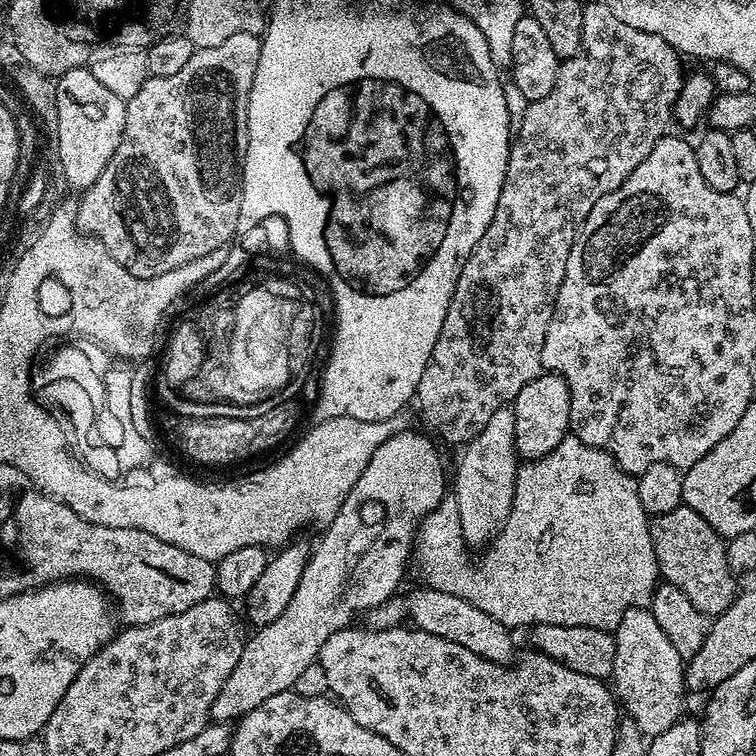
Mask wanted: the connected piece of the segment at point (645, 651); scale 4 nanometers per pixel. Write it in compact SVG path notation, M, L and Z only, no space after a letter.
M628 608L614 629L615 656L614 670L611 679L615 695L623 706L629 719L632 719L645 737L657 736L663 730L668 730L685 715L686 694L688 687L684 681L684 658L670 643L670 638L662 631L655 621L651 609Z

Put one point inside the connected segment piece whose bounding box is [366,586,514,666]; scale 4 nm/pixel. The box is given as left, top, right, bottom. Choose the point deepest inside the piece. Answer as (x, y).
(450, 617)

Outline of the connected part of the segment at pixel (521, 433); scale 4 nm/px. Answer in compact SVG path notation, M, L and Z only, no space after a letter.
M555 374L535 376L516 395L511 405L514 414L516 455L521 461L537 460L554 450L570 432L570 390L566 382Z

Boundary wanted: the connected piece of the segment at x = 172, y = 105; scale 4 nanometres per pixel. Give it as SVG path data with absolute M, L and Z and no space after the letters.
M234 34L234 38L226 38L226 42L222 42L222 46L210 46L209 48L195 49L190 58L190 62L186 62L186 66L182 66L182 70L170 74L170 78L158 78L157 76L149 76L148 81L142 86L142 90L138 90L138 94L134 94L134 98L130 98L126 102L126 126L122 130L122 138L118 142L118 146L114 150L114 154L110 158L110 162L106 166L106 170L102 170L102 174L98 174L98 182L94 182L94 186L83 189L80 205L75 205L76 228L81 233L92 236L98 241L103 248L108 251L110 258L114 258L114 262L118 262L118 266L122 266L126 270L130 270L138 278L154 278L158 274L166 274L166 270L174 270L174 266L182 266L185 262L194 262L194 258L202 258L202 254L210 254L210 250L218 250L219 248L231 245L234 237L232 235L238 232L240 223L238 222L238 214L242 210L242 157L248 149L248 99L250 98L250 86L254 82L254 70L258 70L258 58L260 57L260 41L261 37L257 34Z

